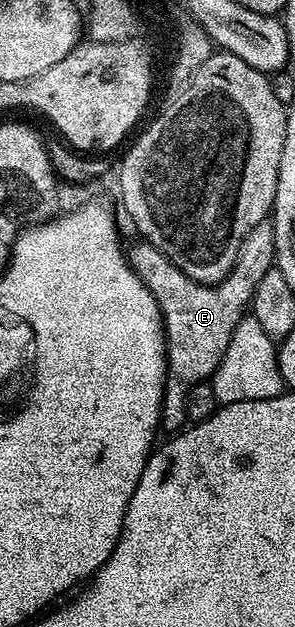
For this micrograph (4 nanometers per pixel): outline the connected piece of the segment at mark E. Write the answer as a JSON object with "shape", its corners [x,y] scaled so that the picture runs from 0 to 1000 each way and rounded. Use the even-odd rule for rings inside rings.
{"shape":[[[902,349],[834,380],[814,394],[807,411],[776,431],[769,443],[715,463],[658,461],[658,448],[603,431],[519,389],[471,386],[431,397],[427,407],[447,429],[522,469],[556,509],[556,544],[569,549],[569,601],[556,604],[556,633],[542,649],[542,675],[553,687],[593,692],[641,675],[631,657],[634,630],[671,611],[702,608],[746,581],[783,549],[783,536],[814,510],[844,496],[875,450],[898,442],[936,418],[936,375],[919,349]]]}

